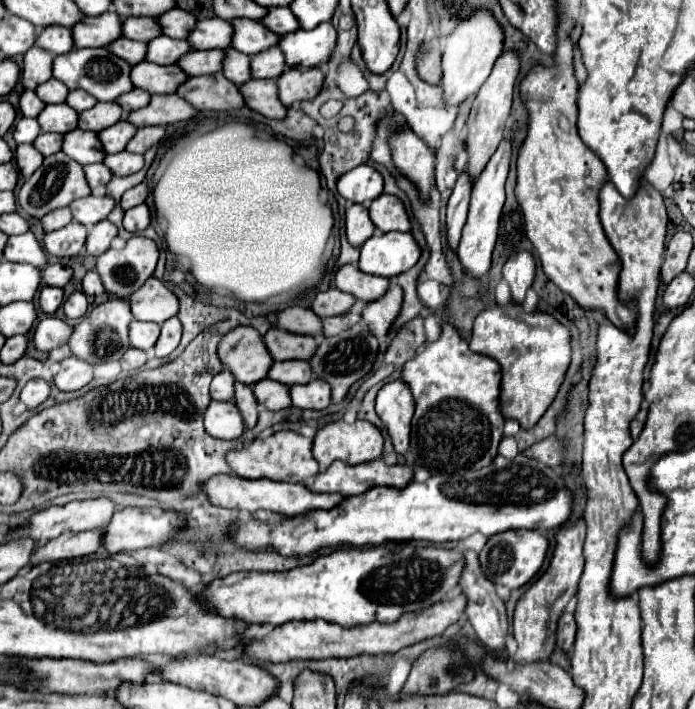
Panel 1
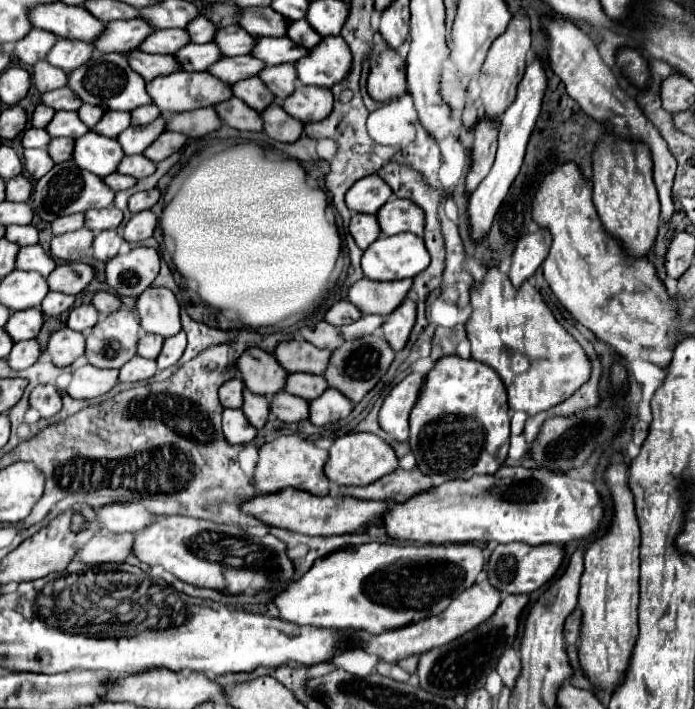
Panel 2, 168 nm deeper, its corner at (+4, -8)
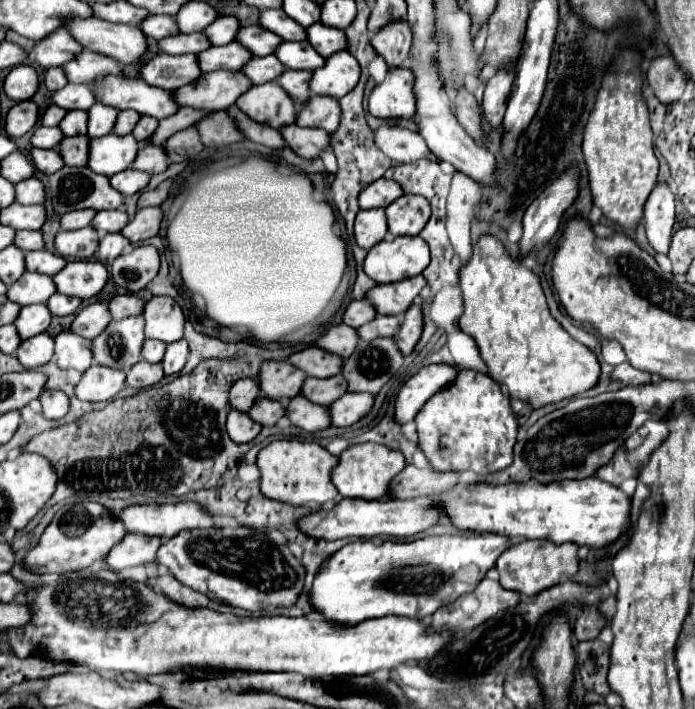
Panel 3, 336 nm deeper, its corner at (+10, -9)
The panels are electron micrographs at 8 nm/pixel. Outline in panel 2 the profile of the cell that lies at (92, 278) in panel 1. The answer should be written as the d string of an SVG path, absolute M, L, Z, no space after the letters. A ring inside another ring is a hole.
M96 292L96 294L92 296L92 306L94 306L100 314L108 316L108 314L112 314L112 312L116 312L116 310L120 308L120 298L114 296L114 294L110 294L110 292Z

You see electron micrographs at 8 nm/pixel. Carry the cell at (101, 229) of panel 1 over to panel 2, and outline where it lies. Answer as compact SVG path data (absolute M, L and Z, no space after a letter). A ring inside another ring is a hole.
M104 230L104 232L98 232L94 236L94 242L92 242L92 256L96 260L110 260L118 254L118 248L120 244L124 242L124 238L116 232L116 230Z

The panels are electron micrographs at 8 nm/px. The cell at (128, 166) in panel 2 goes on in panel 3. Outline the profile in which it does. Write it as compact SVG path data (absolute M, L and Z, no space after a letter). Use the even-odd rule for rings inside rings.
M146 143L144 147L140 147L140 153L138 153L132 167L138 171L146 171L146 173L154 175L154 173L166 171L168 165L170 165L170 161L168 161L168 155L164 151L164 145Z

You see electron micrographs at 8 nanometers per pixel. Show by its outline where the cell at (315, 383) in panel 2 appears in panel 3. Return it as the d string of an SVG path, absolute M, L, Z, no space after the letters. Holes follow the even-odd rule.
M342 375L328 377L328 379L308 377L302 387L304 397L308 397L312 403L326 405L326 407L332 405L336 399L340 399L340 395L344 395L346 391L348 391L348 383L344 383Z

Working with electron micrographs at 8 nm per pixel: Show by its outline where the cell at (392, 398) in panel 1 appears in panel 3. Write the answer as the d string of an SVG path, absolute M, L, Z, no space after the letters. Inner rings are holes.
M448 363L428 365L410 377L396 397L396 421L400 425L412 421L424 403L440 389L448 387L458 375L458 369Z

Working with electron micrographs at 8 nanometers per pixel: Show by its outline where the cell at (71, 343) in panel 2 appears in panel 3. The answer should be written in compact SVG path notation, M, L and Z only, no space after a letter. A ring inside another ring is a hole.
M64 331L54 337L56 339L56 365L60 369L76 369L84 373L92 365L92 341Z

